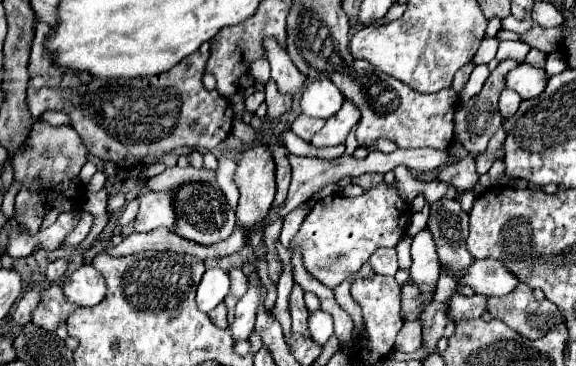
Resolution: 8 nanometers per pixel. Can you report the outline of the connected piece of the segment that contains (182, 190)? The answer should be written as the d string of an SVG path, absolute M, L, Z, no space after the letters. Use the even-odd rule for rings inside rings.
M186 183L174 191L176 209L178 209L178 235L200 243L200 245L214 245L224 241L232 235L232 229L236 227L236 217L232 207L228 205L222 191L206 185L206 183Z

